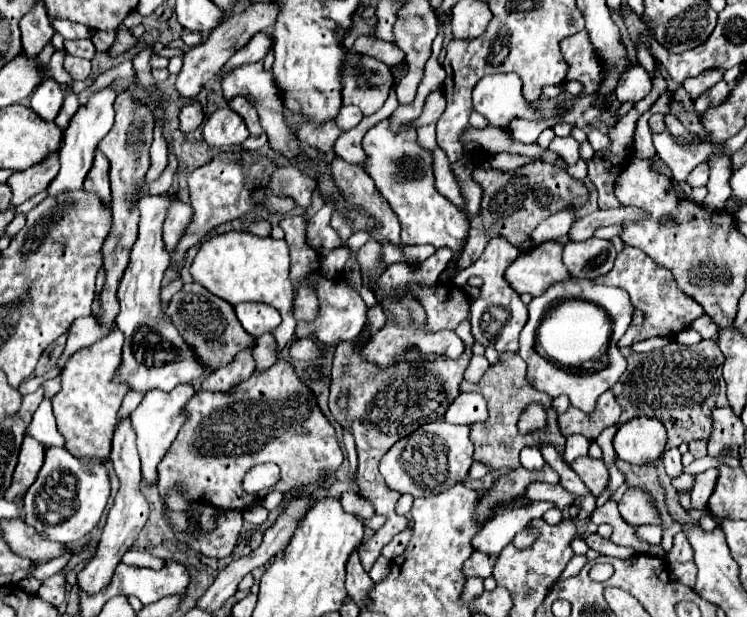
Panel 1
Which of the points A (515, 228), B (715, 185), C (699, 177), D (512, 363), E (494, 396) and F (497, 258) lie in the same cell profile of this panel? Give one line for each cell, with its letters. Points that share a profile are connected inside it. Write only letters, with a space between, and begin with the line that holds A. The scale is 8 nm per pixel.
A
B
C
D E
F

